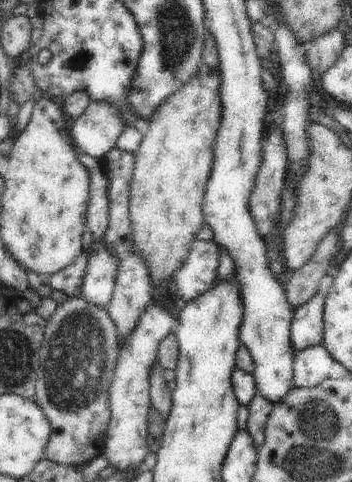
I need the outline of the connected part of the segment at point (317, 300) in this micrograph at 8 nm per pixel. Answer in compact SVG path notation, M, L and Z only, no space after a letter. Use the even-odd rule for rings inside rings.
M321 290L311 301L295 308L291 332L295 352L320 345L324 341L324 306L327 298L327 290Z

